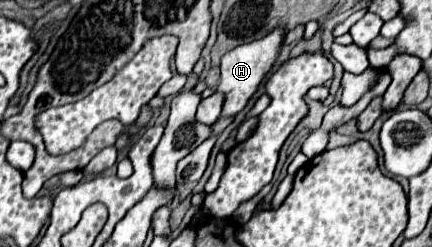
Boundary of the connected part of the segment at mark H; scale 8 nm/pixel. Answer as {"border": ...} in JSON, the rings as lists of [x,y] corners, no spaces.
{"border":[[[275,30],[275,32],[267,34],[265,38],[259,38],[259,40],[249,42],[249,44],[241,44],[223,56],[221,78],[219,78],[219,86],[217,86],[217,92],[221,92],[225,96],[221,118],[235,116],[245,108],[247,100],[253,96],[257,86],[263,82],[263,78],[269,74],[269,70],[279,54],[281,42],[283,42],[283,30]]]}

